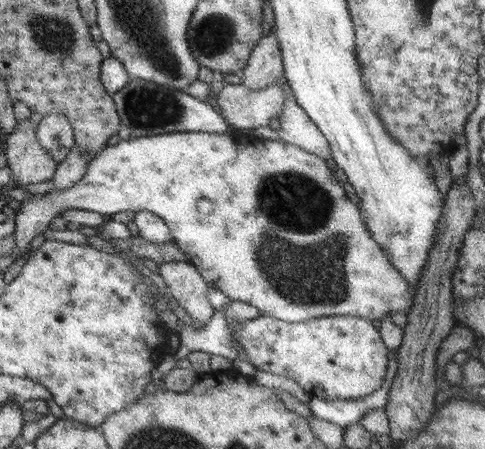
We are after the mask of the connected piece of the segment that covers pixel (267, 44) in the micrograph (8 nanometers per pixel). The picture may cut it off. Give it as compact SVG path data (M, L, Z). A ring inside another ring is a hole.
M274 28L256 44L247 67L239 74L241 84L258 90L285 79L282 52Z

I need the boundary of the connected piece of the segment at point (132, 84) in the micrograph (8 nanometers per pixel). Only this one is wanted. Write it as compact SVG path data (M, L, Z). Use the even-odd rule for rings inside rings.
M132 78L128 84L120 91L112 94L115 102L117 114L121 124L124 124L132 137L158 136L161 134L172 134L174 132L208 132L210 134L231 133L233 128L226 124L220 112L216 112L212 105L190 96L184 90L174 87L167 87L161 84L145 81L140 78Z

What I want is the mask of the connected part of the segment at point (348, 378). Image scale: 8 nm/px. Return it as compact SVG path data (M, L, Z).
M258 315L234 325L233 338L256 369L295 380L312 397L357 401L376 392L387 373L388 349L380 331L371 320L359 316L325 316L287 323Z

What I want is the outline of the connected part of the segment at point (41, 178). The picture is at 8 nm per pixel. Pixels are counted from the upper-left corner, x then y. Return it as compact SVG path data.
M30 119L20 120L16 128L3 137L7 166L18 187L51 180L57 171L58 164L40 144L36 128Z

